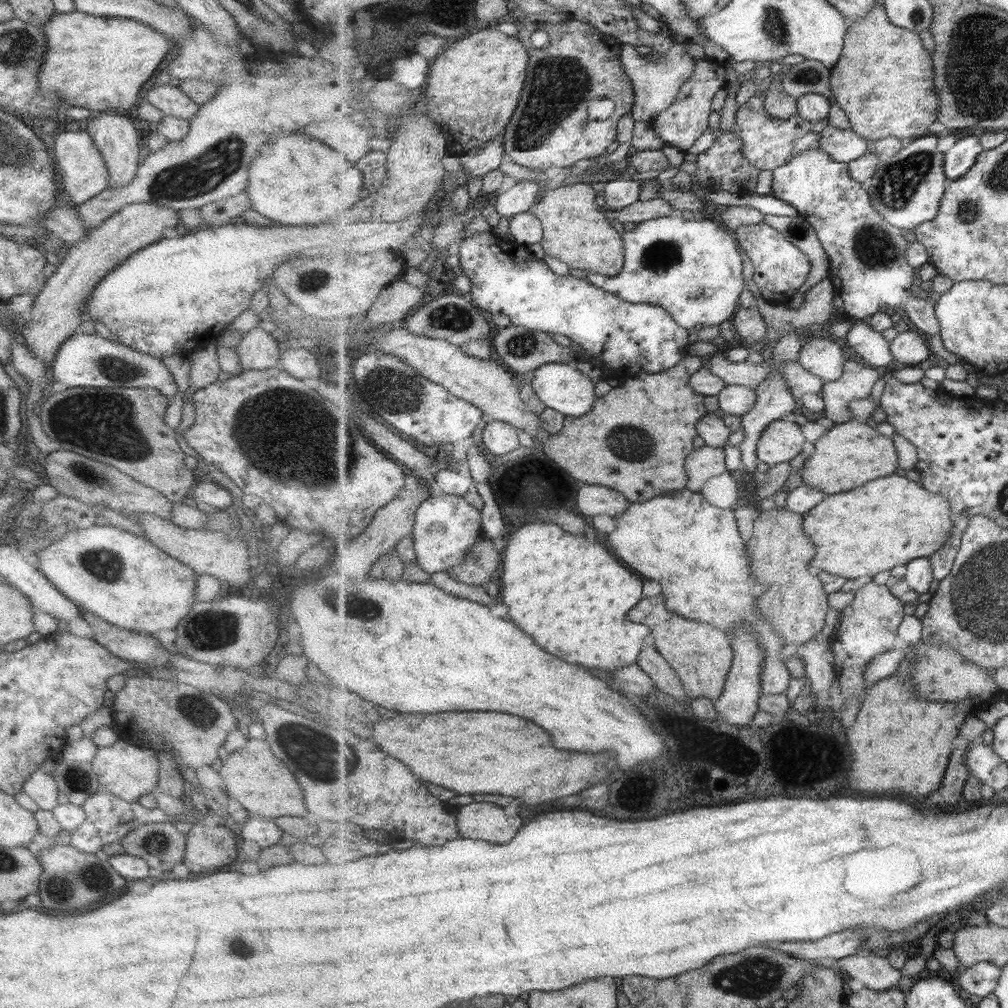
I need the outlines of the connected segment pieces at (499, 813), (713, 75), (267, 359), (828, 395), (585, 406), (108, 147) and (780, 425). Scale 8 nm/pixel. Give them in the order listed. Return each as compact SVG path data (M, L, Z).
M475 802L463 806L456 817L461 837L494 843L511 842L523 826L521 818L507 817L503 808L497 808L489 802Z
M699 60L694 72L694 75L686 81L686 83L681 87L678 97L674 100L674 103L667 107L663 113L659 114L657 118L654 118L651 123L651 127L654 129L656 136L658 136L666 146L675 146L682 150L683 152L688 152L690 148L695 146L695 143L699 138L704 135L704 132L709 128L709 116L713 112L713 98L715 94L721 90L721 88L726 89L727 84L727 70L723 63L717 60Z
M259 325L246 332L235 344L235 349L242 371L267 370L279 366L282 351L279 337L265 332Z
M847 361L844 376L835 382L825 382L821 392L826 404L825 416L834 424L845 424L853 419L850 404L871 396L875 382L884 372L864 364Z
M552 363L539 368L531 383L539 398L549 408L554 408L557 412L566 414L567 417L580 417L591 412L598 399L593 378L576 370L573 364Z
M100 111L93 113L86 123L86 131L92 138L93 144L101 153L105 166L109 171L109 185L112 189L126 185L139 164L139 149L137 149L137 134L133 119L115 111Z
M776 420L763 431L757 443L758 458L770 467L791 462L803 452L805 442L807 440L799 424L794 421Z

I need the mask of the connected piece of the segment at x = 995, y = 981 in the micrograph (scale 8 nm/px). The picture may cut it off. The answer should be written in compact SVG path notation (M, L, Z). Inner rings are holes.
M980 962L965 971L959 976L959 985L971 995L985 999L994 994L999 986L1002 975L1002 968L990 962Z

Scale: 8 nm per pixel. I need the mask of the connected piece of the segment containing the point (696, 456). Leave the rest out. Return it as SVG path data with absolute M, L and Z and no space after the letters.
M707 444L698 447L688 456L686 467L689 473L687 488L699 493L706 482L727 470L725 450Z

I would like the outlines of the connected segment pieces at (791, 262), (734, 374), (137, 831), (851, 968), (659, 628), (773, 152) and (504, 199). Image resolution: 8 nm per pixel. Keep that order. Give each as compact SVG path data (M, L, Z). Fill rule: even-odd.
M769 224L741 226L741 229L735 233L735 238L754 265L753 280L762 297L777 305L787 305L791 302L799 290L805 286L809 273L811 273L812 264L809 256Z
M727 352L715 353L705 362L705 367L722 378L728 385L741 385L755 390L771 373L770 362L763 362L759 365L747 361L733 363L727 360Z
M152 822L136 826L133 830L127 832L127 834L120 839L120 844L125 854L145 860L151 870L171 870L174 864L182 862L186 848L186 835L175 829L174 822Z
M873 953L851 955L832 965L838 972L845 972L851 979L859 979L865 987L875 992L889 991L896 987L903 978L888 958L875 956Z
M665 596L645 598L633 612L629 612L629 620L637 620L641 624L649 624L655 636L656 649L666 658L666 661L677 671L687 689L689 699L707 697L715 702L723 694L725 685L732 669L734 650L732 640L723 632L717 630L714 624L708 622L693 622L683 617L683 622L677 613L669 612L665 606Z
M758 93L736 113L733 131L743 139L744 155L752 162L753 166L761 170L774 171L808 150L823 148L822 134L829 126L828 119L813 122L805 120L799 114L793 115L787 120L773 118L766 109L766 93Z
M537 181L517 182L509 190L497 196L496 211L511 218L527 211L533 211L540 185Z

